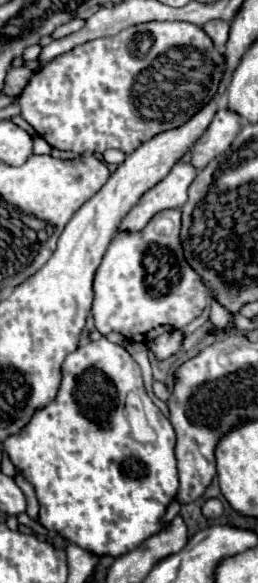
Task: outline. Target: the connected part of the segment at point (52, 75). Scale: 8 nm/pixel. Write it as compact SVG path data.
M144 22L62 54L28 80L18 96L18 104L22 118L52 148L76 154L118 148L124 154L132 154L156 134L174 130L198 114L216 96L224 74L226 58L202 26L190 22Z

